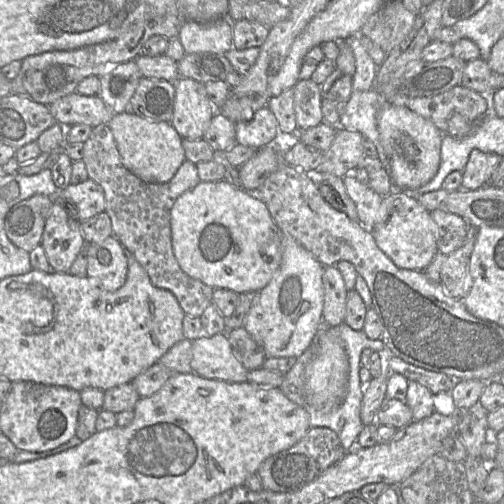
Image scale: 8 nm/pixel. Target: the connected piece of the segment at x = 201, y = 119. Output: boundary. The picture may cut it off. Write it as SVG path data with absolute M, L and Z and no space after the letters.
M183 77L173 82L175 99L170 124L182 139L202 139L217 109L210 102L203 83Z

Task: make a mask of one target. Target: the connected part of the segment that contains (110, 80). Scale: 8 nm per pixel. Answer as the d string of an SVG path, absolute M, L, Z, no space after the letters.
M135 60L121 63L100 76L98 96L113 114L129 111L130 100L142 78Z

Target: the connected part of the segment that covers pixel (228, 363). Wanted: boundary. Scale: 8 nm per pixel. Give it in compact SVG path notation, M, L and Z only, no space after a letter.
M227 332L206 335L192 341L192 371L208 379L247 381L248 370L235 356Z

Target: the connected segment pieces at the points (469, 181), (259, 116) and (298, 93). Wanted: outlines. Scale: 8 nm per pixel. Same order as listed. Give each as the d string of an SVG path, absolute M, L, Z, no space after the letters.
M473 149L462 171L461 189L476 190L490 182L491 176L501 163L502 156Z
M266 105L257 110L250 121L235 124L236 143L259 150L275 138L278 130L278 121Z
M311 79L298 80L293 91L298 129L307 129L323 123L320 85Z

